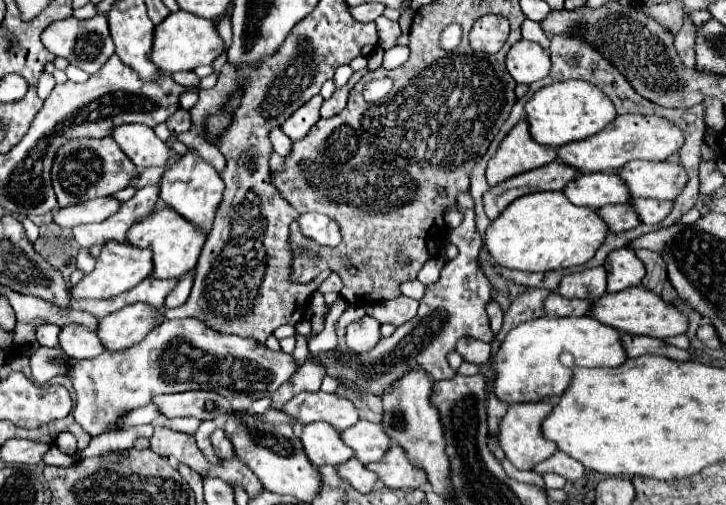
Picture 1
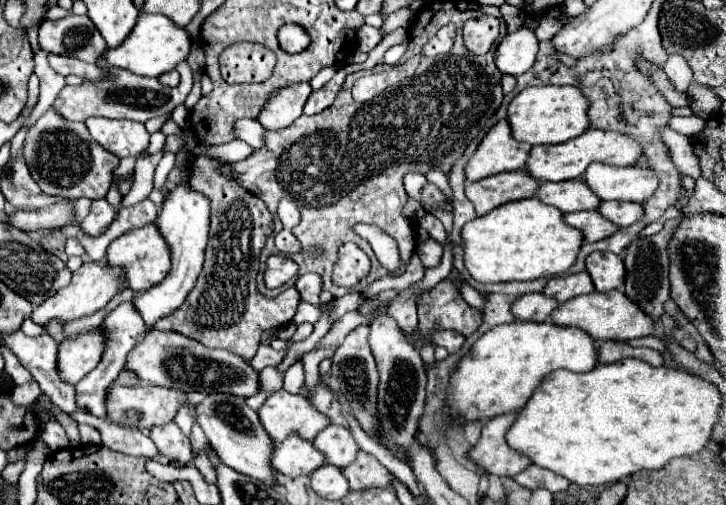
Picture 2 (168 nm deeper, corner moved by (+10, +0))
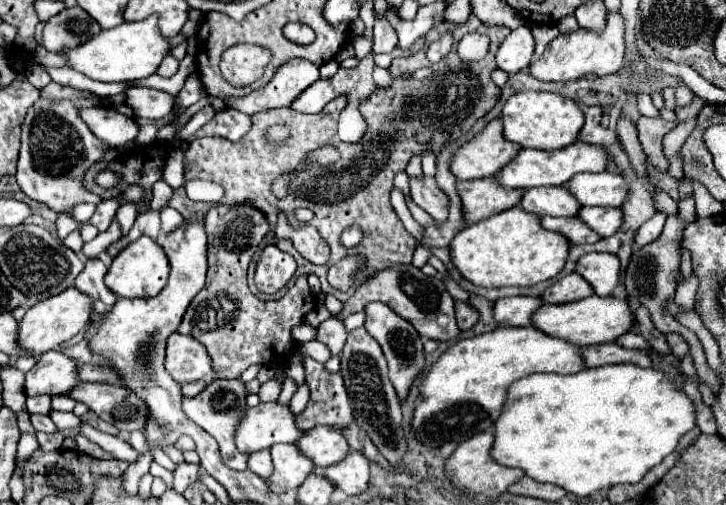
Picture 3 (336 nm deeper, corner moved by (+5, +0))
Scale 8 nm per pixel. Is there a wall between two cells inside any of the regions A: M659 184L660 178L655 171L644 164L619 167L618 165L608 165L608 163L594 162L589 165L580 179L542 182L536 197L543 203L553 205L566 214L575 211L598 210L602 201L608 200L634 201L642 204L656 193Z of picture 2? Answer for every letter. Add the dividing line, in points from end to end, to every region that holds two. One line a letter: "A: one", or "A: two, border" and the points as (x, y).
A: two, border (583, 178), (586, 184), (602, 200)

